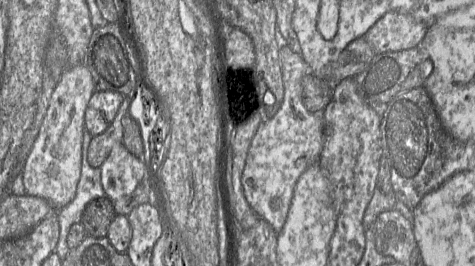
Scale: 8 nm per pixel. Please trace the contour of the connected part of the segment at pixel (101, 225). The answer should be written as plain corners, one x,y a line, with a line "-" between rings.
104,196
90,201
84,208
80,223
84,226
87,236
106,237
108,228
116,216
112,201

